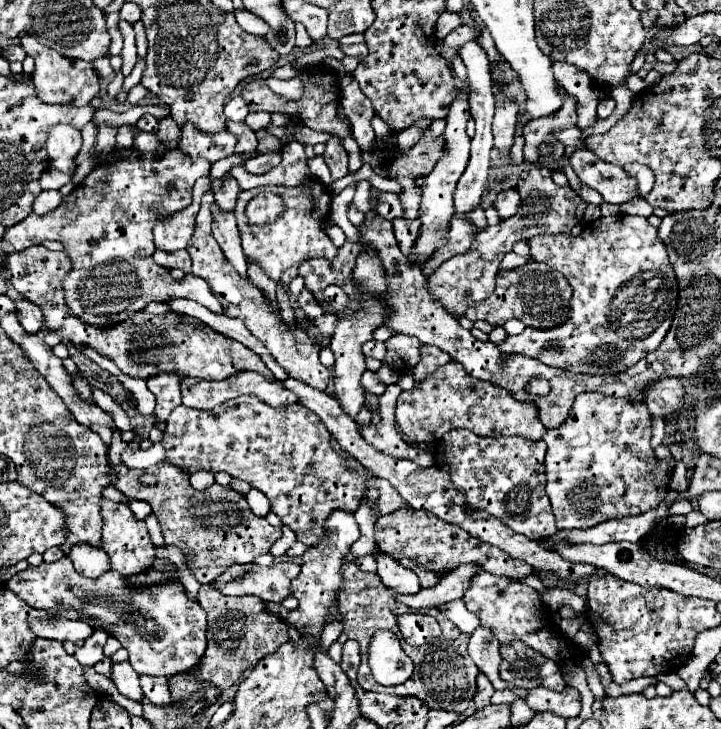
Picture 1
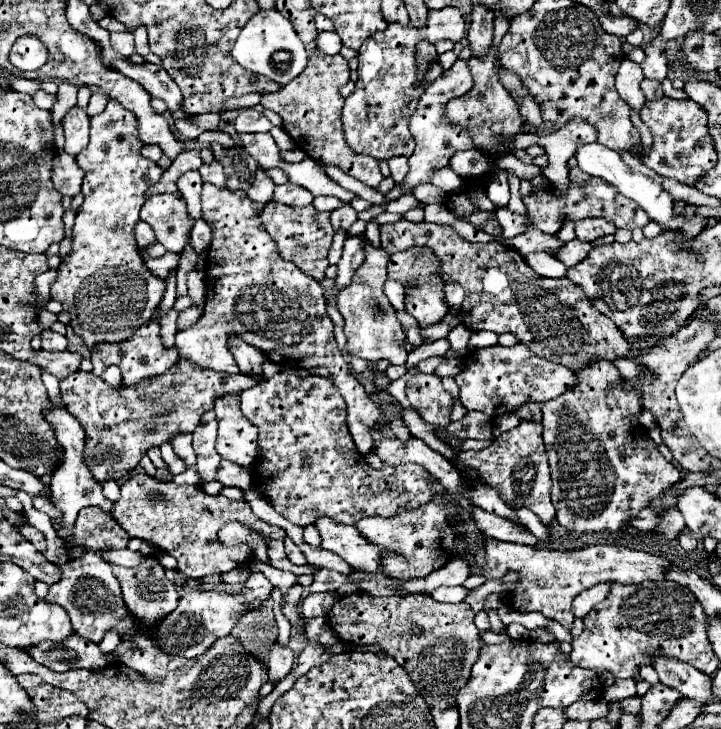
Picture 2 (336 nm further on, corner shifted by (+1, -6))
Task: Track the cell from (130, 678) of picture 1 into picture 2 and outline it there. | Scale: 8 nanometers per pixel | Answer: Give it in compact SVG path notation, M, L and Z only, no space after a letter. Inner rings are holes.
M68 636L68 640L62 642L40 642L28 650L28 654L56 670L56 672L66 672L70 668L86 668L92 672L100 672L108 666L108 656L98 650L98 644L86 642L82 636Z

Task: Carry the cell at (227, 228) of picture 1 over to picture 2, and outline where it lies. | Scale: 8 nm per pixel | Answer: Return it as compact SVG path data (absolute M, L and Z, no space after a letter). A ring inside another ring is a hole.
M214 160L212 164L202 164L202 168L198 170L202 174L202 182L210 182L218 188L224 188L226 186L226 176L222 172L222 166Z

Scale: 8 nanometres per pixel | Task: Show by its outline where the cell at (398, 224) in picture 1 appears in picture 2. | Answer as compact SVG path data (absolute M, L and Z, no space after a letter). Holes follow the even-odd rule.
M408 248L408 252L394 252L388 262L388 278L404 284L406 310L418 320L420 326L436 324L448 314L448 304L444 298L444 278L436 272L436 268L440 268L440 260L436 260L436 254L428 252L428 248ZM406 280L414 280L414 284L406 286Z

